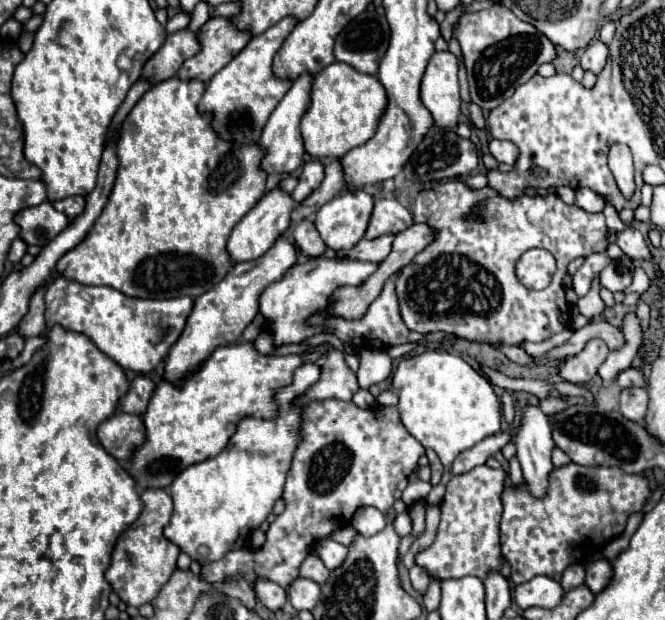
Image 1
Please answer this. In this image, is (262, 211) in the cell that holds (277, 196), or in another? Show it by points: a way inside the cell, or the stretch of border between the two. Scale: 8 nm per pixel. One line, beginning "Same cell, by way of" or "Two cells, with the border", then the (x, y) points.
Same cell, by way of (267, 203)

